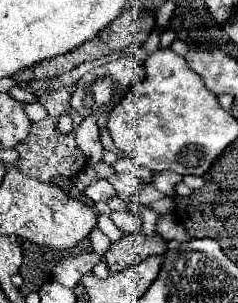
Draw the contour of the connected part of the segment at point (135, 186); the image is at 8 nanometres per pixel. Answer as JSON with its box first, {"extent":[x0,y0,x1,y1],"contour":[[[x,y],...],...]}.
{"extent":[107,173,145,197],"contour":[[[131,173],[113,175],[113,177],[109,177],[107,181],[113,185],[113,189],[117,191],[117,195],[127,195],[127,197],[141,193],[141,189],[145,187],[145,183],[143,183],[139,177],[133,177]]]}

